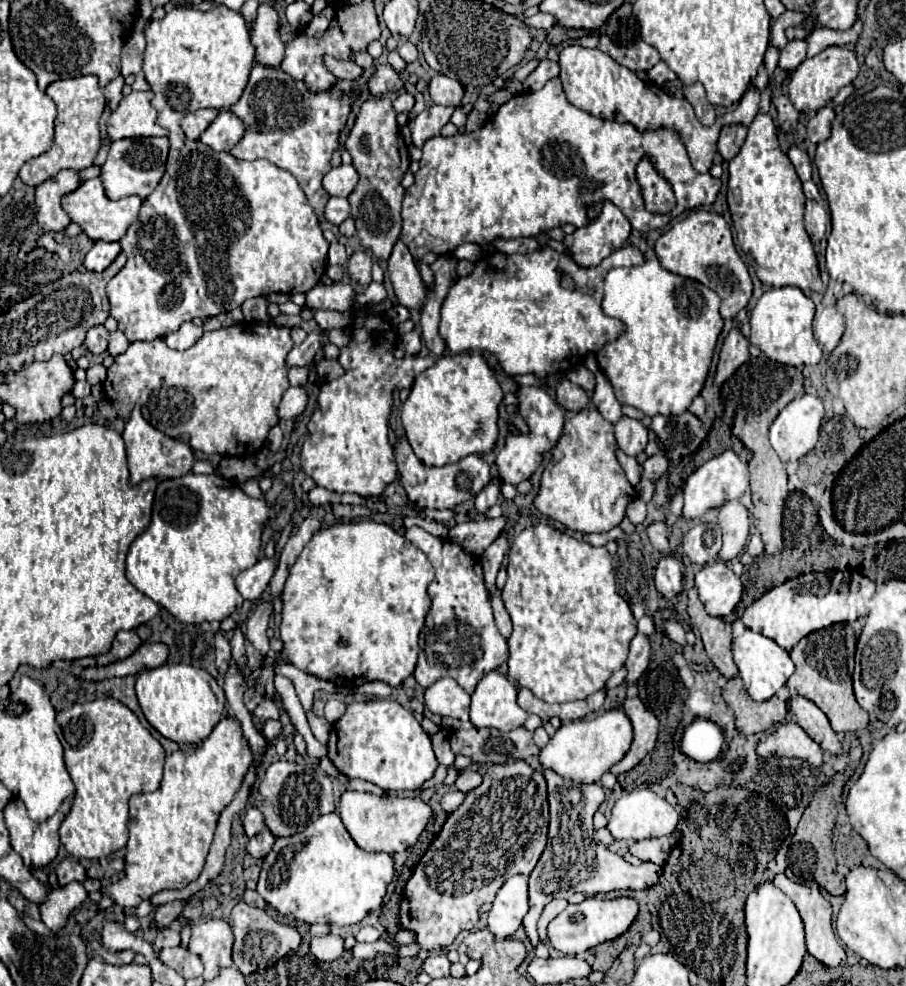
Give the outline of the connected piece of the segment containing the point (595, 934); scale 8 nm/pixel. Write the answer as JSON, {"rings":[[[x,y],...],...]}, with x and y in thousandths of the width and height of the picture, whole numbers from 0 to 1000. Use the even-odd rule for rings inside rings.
{"rings":[[[649,910],[638,918],[627,918],[614,932],[607,934],[605,954],[609,956],[614,965],[623,969],[645,967],[647,962],[653,962],[667,954],[680,952],[682,948],[691,946],[702,926],[704,926],[704,916],[698,910],[682,910],[682,912],[671,912],[671,914],[660,914],[656,910]]]}

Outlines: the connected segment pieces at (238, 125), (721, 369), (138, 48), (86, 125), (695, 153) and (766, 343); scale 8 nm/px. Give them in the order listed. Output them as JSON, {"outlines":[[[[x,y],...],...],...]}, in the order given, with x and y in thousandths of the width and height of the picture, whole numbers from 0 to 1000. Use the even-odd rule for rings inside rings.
{"outlines":[[[[245,113],[238,123],[221,137],[221,143],[236,153],[254,153],[267,139],[269,127],[263,119],[258,119],[252,113]]],[[[815,334],[806,336],[804,342],[799,344],[797,356],[795,356],[795,366],[792,366],[792,374],[790,374],[790,382],[788,388],[797,390],[817,370],[821,370],[826,366],[826,344],[817,340]]],[[[148,31],[139,38],[134,52],[134,75],[137,79],[156,72],[160,49],[158,32]]],[[[93,76],[86,80],[60,82],[57,86],[53,86],[51,96],[64,109],[60,145],[51,155],[33,161],[22,171],[22,182],[29,188],[38,188],[38,190],[57,182],[68,171],[91,173],[104,165],[108,151],[110,151],[110,127],[108,125],[110,125],[110,119],[113,119],[115,106],[117,106],[115,94],[108,86],[108,78],[102,78],[102,76]]],[[[629,46],[618,54],[616,64],[618,64],[618,82],[620,82],[620,88],[623,88],[627,102],[631,106],[636,106],[638,111],[645,111],[645,113],[649,113],[662,121],[669,121],[669,123],[698,125],[706,133],[726,131],[726,129],[746,131],[751,135],[757,151],[759,151],[759,159],[764,163],[764,169],[770,175],[781,175],[781,171],[786,169],[786,161],[792,153],[790,145],[792,145],[795,131],[799,127],[806,127],[806,125],[828,127],[837,115],[839,96],[832,88],[828,88],[821,94],[817,106],[808,115],[801,115],[799,119],[795,117],[786,129],[777,129],[768,121],[766,111],[762,109],[762,104],[757,100],[740,98],[726,86],[722,86],[717,82],[709,82],[700,72],[682,66],[678,60],[673,60],[662,50],[647,50],[647,48]]],[[[863,291],[845,295],[828,317],[828,348],[834,350],[848,364],[863,370],[901,370],[907,364],[907,352],[896,340],[898,307],[881,291]]]]}

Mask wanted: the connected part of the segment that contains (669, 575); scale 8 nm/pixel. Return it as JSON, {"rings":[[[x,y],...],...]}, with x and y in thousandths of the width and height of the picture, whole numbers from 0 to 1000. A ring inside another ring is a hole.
{"rings":[[[735,563],[726,569],[722,593],[735,608],[744,608],[753,599],[753,575],[753,569],[748,569],[744,563]]]}

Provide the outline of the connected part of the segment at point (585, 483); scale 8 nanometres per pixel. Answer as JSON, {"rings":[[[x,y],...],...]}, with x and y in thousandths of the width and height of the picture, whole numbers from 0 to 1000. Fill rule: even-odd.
{"rings":[[[645,415],[625,427],[623,441],[598,480],[596,496],[589,514],[638,541],[664,541],[682,534],[691,524],[691,514],[704,506],[704,496],[698,494],[680,466],[678,431],[658,415]]]}

